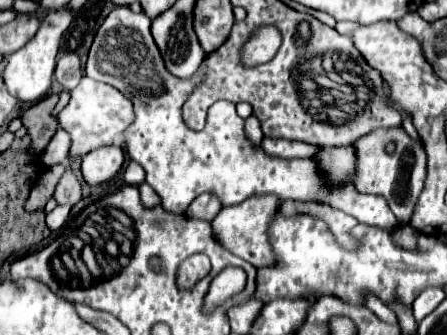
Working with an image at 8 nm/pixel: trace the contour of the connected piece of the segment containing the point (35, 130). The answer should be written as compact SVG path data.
M51 93L47 95L45 99L37 101L35 105L31 105L31 109L27 109L21 119L23 119L23 125L29 129L29 135L31 135L31 151L37 153L37 151L43 151L49 143L49 139L55 135L55 131L59 129L59 123L57 123L57 117L53 115L53 109L59 101L59 95L57 93Z

